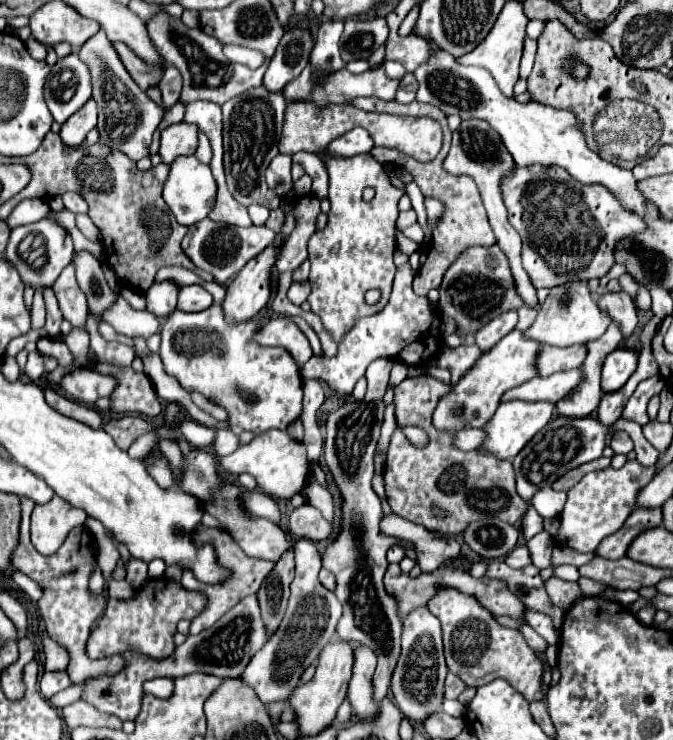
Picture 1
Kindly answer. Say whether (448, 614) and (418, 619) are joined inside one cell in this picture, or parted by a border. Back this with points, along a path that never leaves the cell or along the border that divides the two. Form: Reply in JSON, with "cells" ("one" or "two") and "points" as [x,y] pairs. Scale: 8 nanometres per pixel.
{"cells":"two","points":[[426,607],[441,621],[442,639],[444,644],[444,657],[446,660],[448,671]]}

